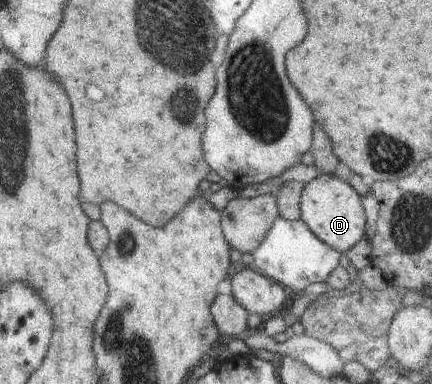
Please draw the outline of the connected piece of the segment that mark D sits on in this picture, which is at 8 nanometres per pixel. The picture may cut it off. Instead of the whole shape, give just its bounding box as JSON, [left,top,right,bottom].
[300,174,366,254]

